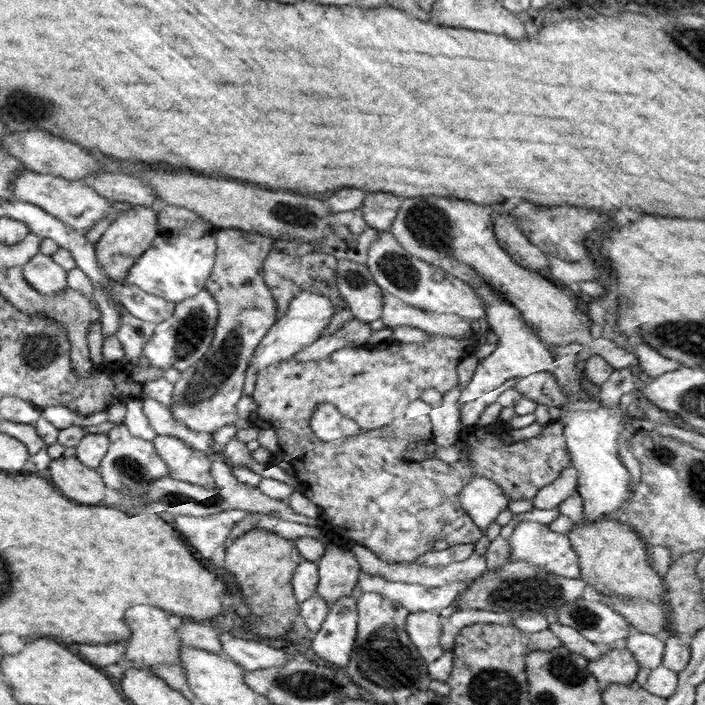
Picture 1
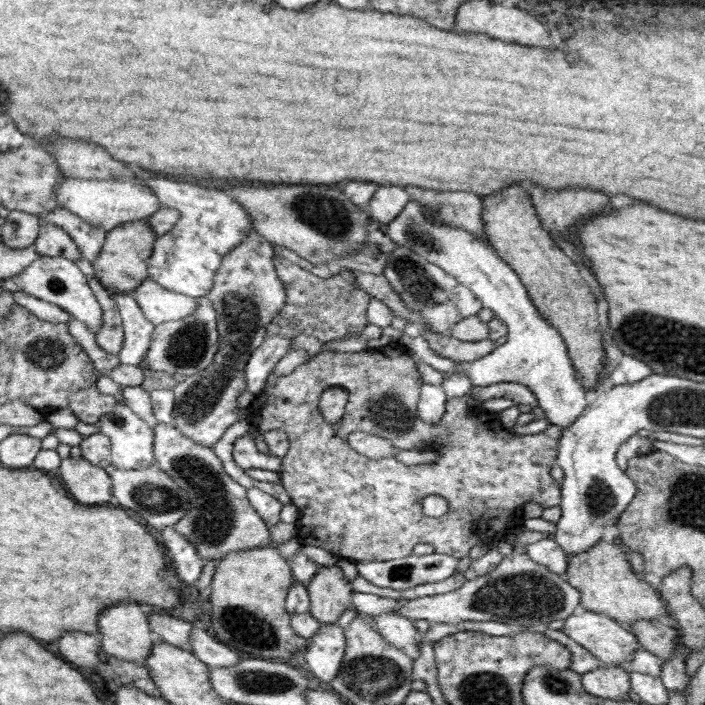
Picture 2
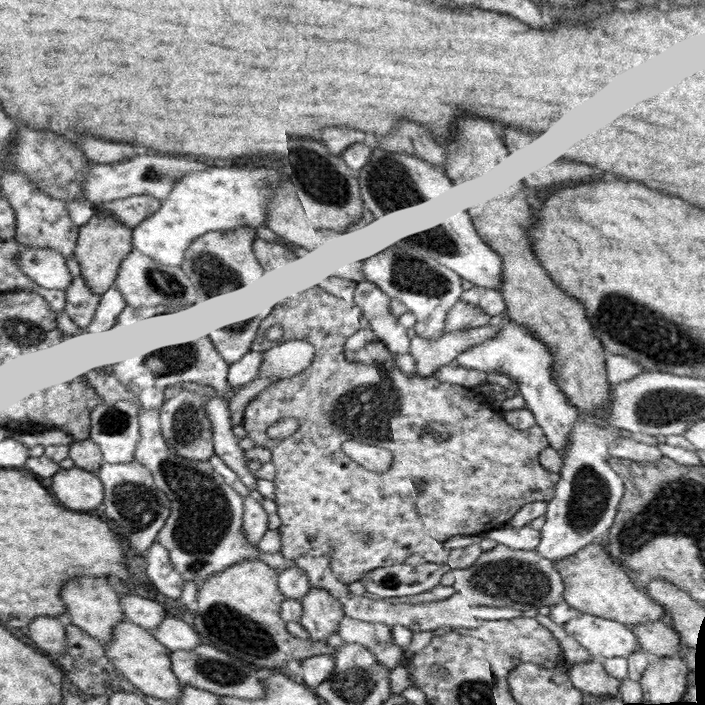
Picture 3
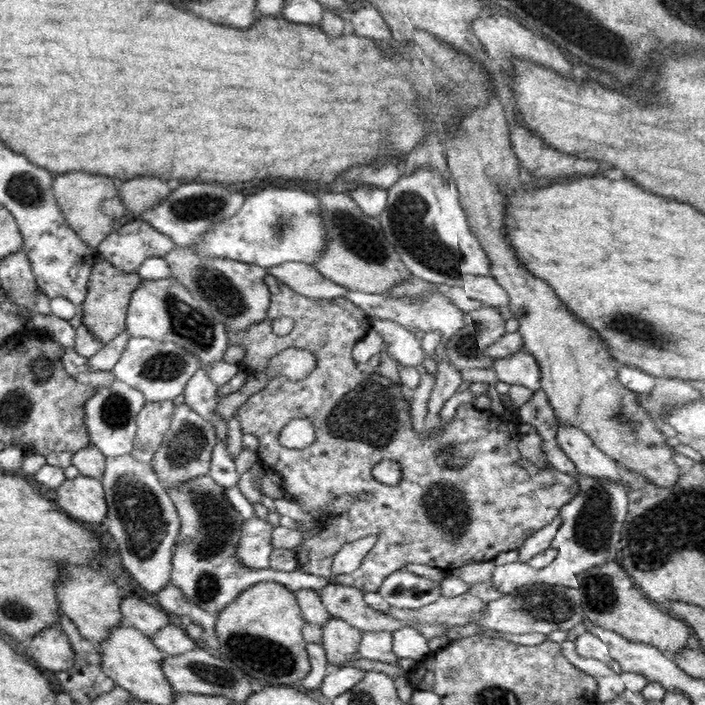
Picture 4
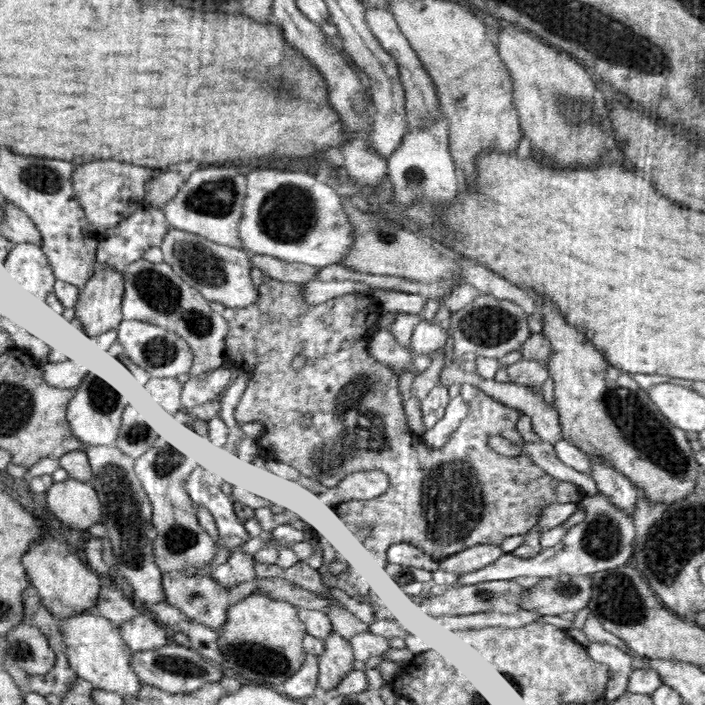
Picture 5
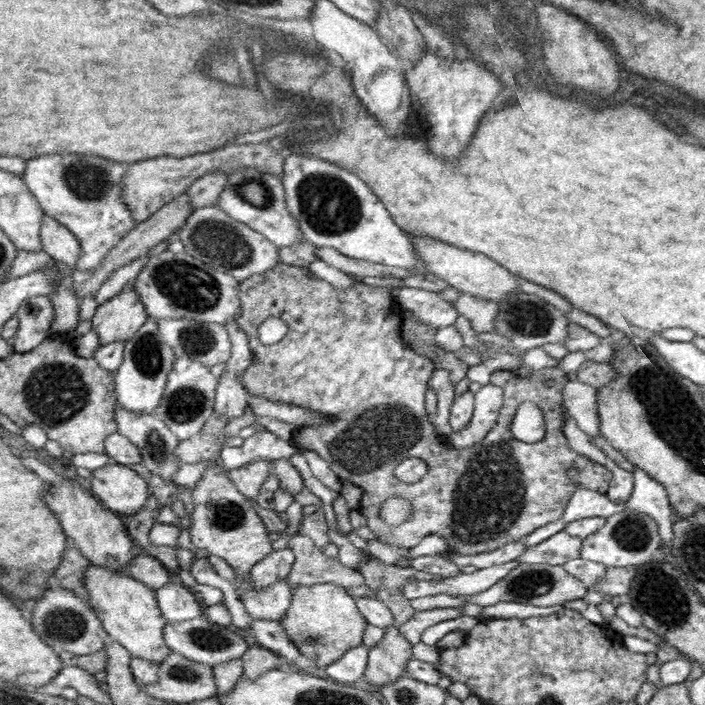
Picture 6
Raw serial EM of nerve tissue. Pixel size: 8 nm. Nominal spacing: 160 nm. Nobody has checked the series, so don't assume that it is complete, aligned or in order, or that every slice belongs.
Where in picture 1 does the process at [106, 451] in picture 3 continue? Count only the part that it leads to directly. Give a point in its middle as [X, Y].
[131, 463]

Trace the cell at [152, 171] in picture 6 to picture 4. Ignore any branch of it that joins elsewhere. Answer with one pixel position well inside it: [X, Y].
[92, 203]

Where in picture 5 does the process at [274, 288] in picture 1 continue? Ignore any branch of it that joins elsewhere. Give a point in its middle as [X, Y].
[446, 500]

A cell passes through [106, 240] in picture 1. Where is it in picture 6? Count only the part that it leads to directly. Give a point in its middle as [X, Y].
[117, 320]

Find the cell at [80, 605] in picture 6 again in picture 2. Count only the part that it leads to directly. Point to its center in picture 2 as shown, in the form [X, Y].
[78, 649]

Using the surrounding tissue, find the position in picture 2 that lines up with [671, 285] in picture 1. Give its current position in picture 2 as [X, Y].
[682, 281]

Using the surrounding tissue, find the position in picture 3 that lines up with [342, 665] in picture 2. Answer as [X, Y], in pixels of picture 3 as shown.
[329, 665]

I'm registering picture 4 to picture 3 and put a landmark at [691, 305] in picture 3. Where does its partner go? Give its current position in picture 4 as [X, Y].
[700, 309]

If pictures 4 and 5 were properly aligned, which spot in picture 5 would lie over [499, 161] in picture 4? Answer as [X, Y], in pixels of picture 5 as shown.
[509, 160]

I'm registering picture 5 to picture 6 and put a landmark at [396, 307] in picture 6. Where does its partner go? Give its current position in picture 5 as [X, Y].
[368, 316]

